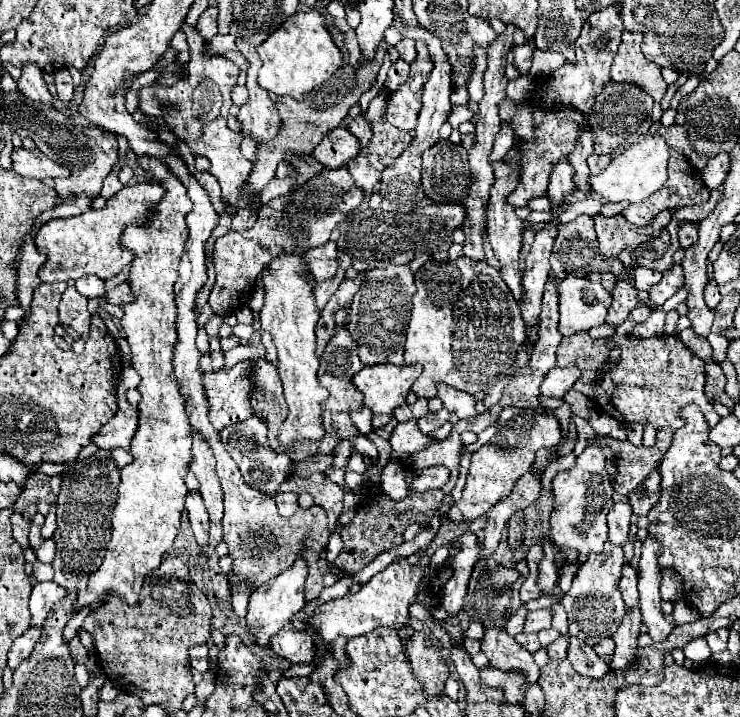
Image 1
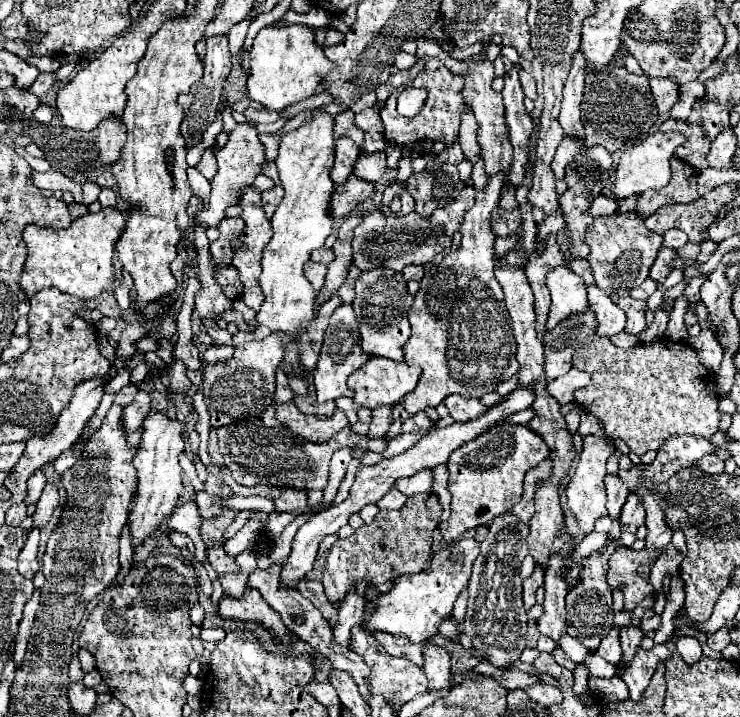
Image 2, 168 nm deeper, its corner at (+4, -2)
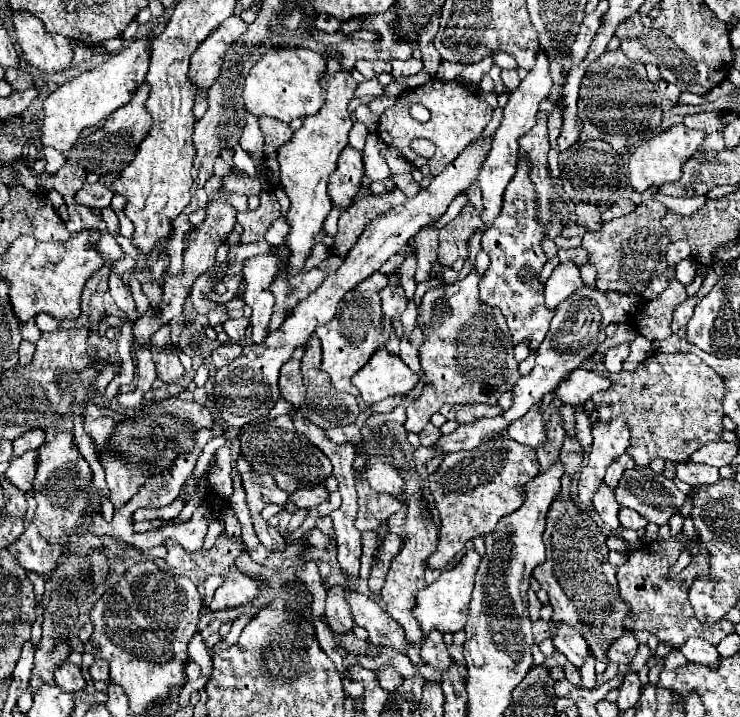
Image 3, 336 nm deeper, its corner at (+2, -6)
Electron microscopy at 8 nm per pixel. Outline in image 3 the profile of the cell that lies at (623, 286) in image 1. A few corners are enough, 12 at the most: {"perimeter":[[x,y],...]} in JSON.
{"perimeter":[[646,200],[588,232],[596,288],[642,294],[666,268],[668,208]]}

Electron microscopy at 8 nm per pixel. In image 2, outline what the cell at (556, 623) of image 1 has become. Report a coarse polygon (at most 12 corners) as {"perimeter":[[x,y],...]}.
{"perimeter":[[564,634],[558,646],[578,664],[588,650]]}

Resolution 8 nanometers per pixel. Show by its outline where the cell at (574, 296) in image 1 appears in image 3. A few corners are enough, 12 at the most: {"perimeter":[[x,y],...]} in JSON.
{"perimeter":[[562,262],[546,280],[546,306],[556,308],[578,288],[574,262]]}

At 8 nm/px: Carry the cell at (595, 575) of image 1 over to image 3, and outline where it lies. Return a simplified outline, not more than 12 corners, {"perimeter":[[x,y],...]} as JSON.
{"perimeter":[[608,484],[592,498],[596,512],[610,530],[618,530],[620,506]]}

